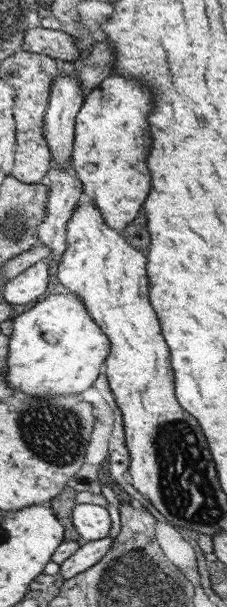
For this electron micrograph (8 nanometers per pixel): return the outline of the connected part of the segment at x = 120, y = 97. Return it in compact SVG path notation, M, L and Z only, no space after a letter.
M113 73L84 97L76 116L71 165L83 192L94 201L106 225L118 231L138 215L150 191L146 169L150 149L146 117L152 107L150 101L150 93L136 79Z

